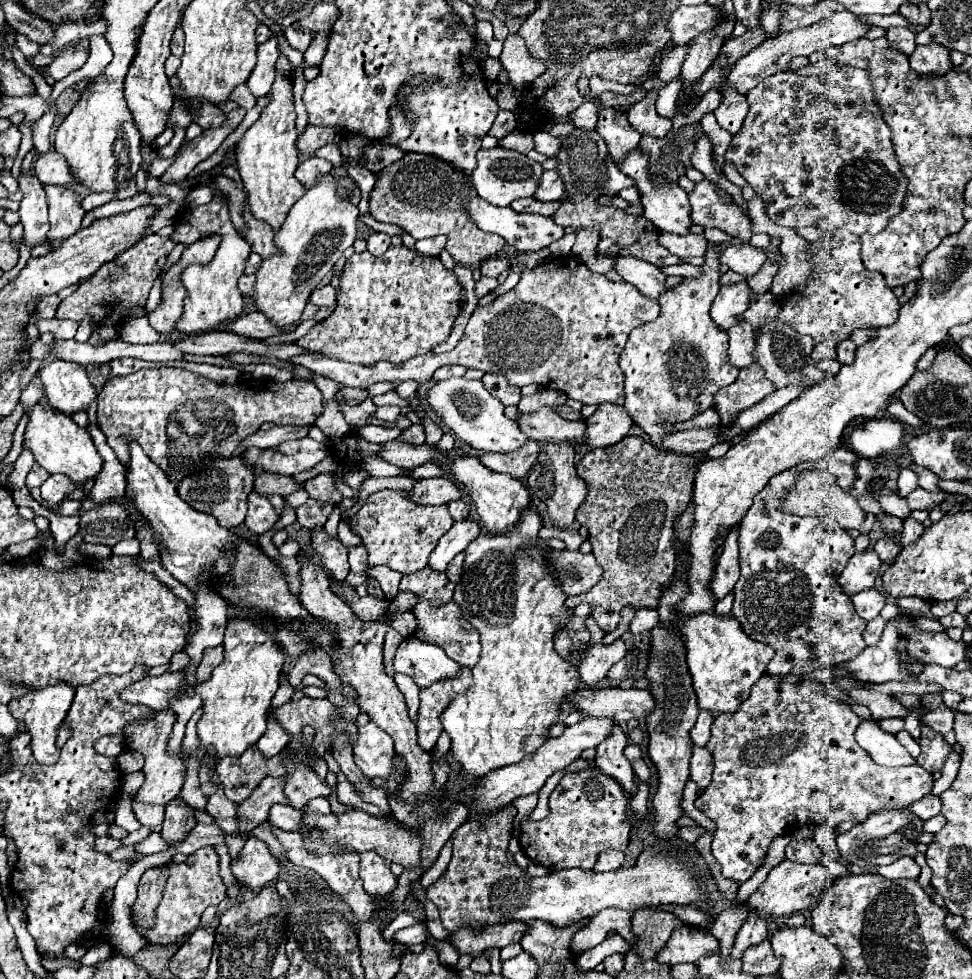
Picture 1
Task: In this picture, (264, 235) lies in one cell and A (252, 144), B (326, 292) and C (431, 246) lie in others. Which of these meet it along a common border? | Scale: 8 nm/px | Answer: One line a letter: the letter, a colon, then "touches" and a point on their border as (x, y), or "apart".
A: touches (259, 218)
B: apart
C: apart

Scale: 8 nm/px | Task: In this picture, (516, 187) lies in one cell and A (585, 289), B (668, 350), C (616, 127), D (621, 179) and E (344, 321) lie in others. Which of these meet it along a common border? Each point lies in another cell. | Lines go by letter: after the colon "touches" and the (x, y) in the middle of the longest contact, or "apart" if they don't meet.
A: apart
B: apart
C: apart
D: apart
E: apart

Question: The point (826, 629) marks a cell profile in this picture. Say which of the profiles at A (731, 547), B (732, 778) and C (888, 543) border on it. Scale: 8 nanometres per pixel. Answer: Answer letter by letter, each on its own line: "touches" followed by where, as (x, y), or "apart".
A: touches (738, 559)
B: touches (785, 674)
C: apart

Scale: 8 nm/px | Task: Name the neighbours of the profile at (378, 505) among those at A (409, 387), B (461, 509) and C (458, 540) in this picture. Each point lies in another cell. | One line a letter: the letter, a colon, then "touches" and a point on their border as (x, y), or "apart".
A: apart
B: touches (450, 513)
C: touches (438, 541)

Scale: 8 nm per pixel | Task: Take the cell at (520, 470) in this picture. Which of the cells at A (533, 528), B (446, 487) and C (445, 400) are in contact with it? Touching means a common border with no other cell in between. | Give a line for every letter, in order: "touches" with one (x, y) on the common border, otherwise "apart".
A: apart
B: apart
C: touches (508, 451)

